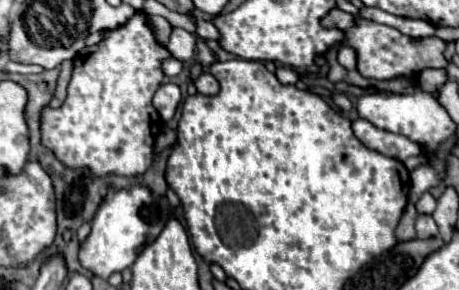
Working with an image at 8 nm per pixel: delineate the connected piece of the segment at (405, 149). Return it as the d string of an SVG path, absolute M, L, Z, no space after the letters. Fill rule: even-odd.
M365 119L353 121L353 131L355 131L355 137L365 147L369 147L373 151L379 151L381 155L393 157L397 161L405 161L407 157L413 157L413 155L419 155L421 153L421 147L417 143L411 143L403 135L377 129L375 125L371 125Z

